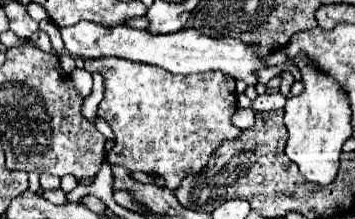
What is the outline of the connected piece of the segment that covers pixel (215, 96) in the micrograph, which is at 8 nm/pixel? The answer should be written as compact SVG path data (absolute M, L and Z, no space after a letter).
M117 57L107 59L85 59L89 73L101 73L105 79L105 97L99 103L97 115L103 117L115 133L115 149L107 155L107 161L127 165L131 171L143 171L159 175L167 181L169 189L177 189L187 175L197 175L205 169L209 151L217 149L221 141L235 139L241 135L231 125L231 115L237 109L235 81L225 73L197 73L197 75L171 75L155 65L141 65Z

